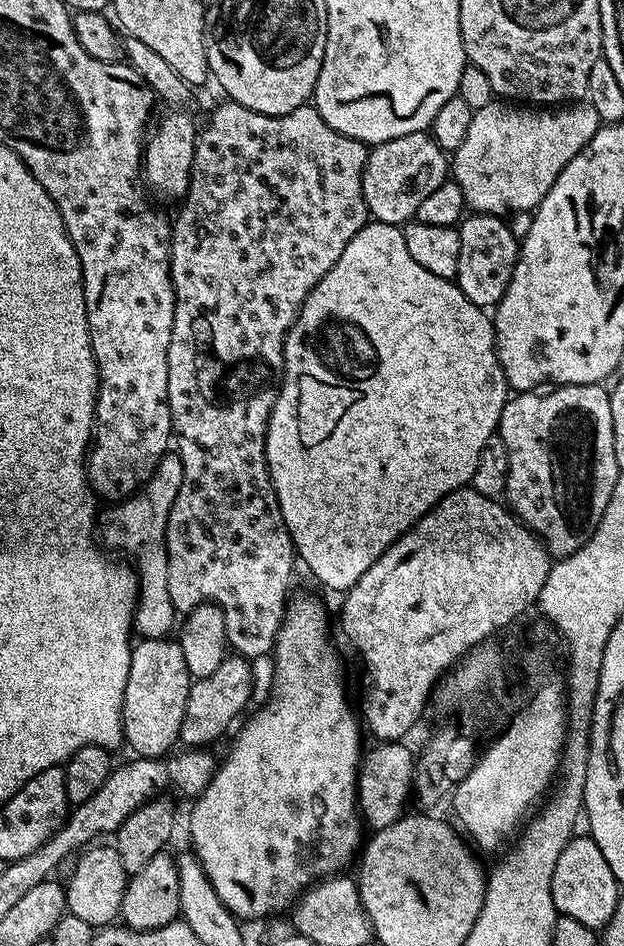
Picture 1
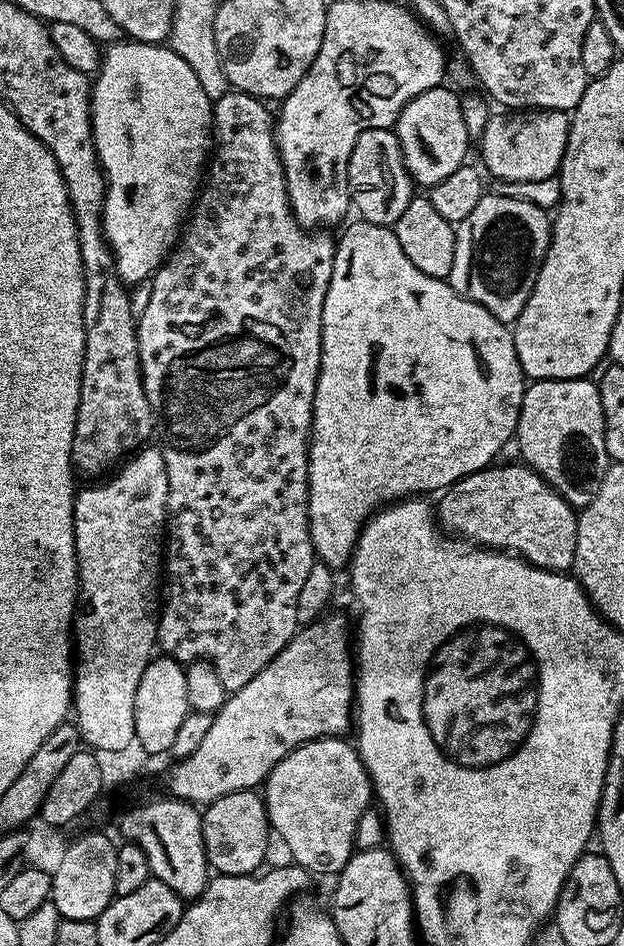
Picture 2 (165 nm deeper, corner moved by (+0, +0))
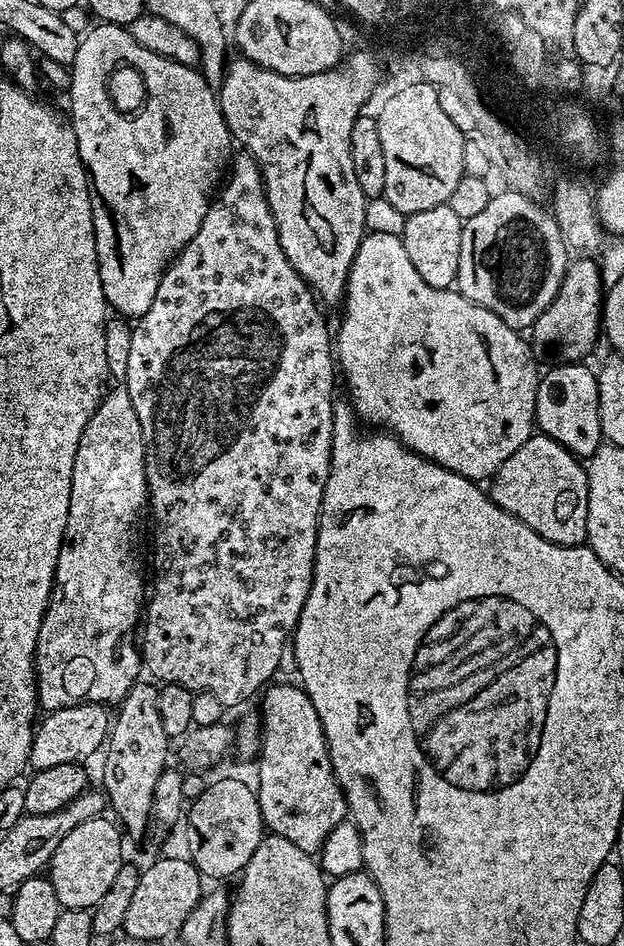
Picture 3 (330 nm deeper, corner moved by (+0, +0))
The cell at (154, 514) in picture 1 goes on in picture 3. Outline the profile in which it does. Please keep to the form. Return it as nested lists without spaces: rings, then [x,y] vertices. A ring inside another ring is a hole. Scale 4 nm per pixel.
[[[109,387],[96,413],[86,422],[82,438],[78,438],[78,454],[74,454],[74,474],[70,482],[70,510],[66,514],[66,530],[56,563],[56,583],[38,630],[36,702],[45,713],[87,700],[119,705],[141,679],[142,661],[134,633],[146,604],[146,564],[140,561],[140,523],[143,520],[145,523],[147,508],[142,422],[138,422],[127,388]]]

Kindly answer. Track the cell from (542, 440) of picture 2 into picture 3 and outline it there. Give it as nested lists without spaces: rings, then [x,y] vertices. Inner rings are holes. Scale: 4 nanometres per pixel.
[[[560,362],[557,365],[541,375],[536,391],[536,428],[570,450],[573,456],[589,458],[602,443],[596,372],[588,369],[584,362]]]

